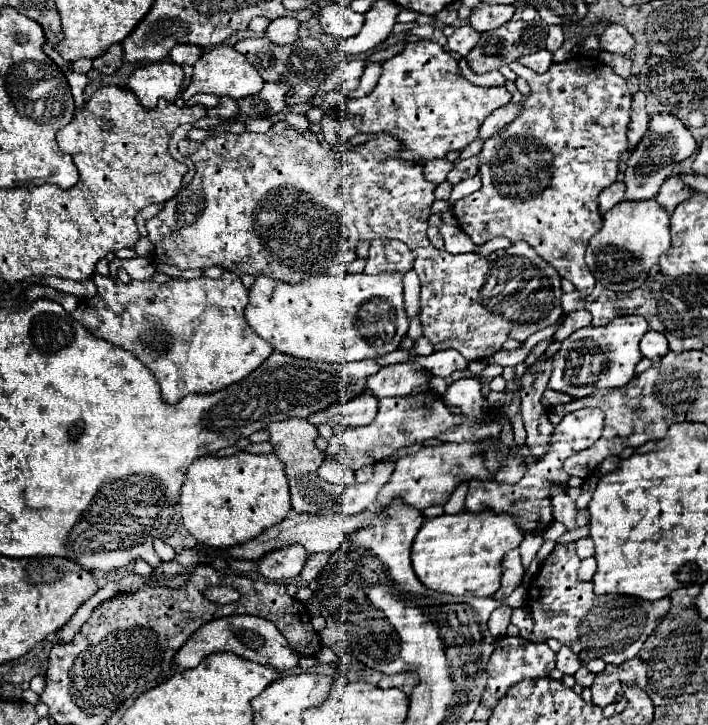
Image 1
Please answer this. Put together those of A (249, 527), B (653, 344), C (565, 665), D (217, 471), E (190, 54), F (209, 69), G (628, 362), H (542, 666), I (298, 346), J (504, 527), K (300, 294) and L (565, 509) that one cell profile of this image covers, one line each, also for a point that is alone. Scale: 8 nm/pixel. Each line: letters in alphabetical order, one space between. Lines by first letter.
A D
B
C
E
F
G
H
I K
J
L

